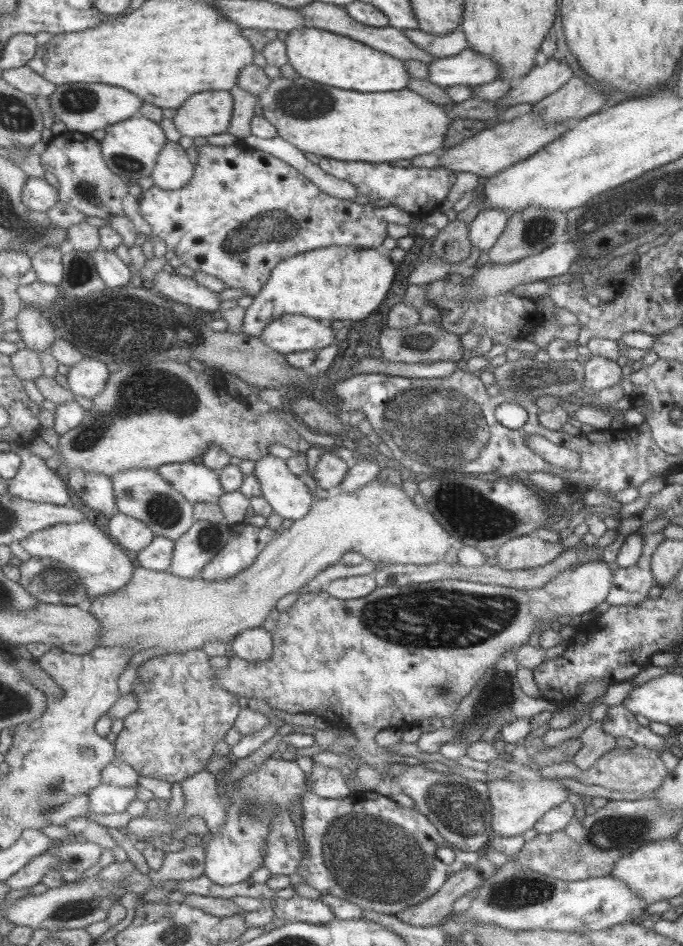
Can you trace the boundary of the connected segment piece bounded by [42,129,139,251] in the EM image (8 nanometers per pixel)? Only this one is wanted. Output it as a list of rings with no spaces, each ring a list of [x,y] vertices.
[[[68,130],[56,136],[48,136],[48,147],[42,154],[42,163],[47,172],[52,172],[60,182],[60,202],[67,203],[86,216],[96,216],[110,222],[110,226],[122,234],[124,244],[134,251],[137,230],[125,210],[123,200],[129,194],[129,184],[115,174],[104,161],[102,141],[90,134]]]

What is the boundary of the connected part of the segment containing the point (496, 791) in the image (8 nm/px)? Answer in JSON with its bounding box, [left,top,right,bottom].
[488,780,569,837]

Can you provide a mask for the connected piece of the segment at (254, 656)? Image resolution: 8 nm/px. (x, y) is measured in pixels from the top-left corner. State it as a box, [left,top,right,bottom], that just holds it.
[233,627,273,662]

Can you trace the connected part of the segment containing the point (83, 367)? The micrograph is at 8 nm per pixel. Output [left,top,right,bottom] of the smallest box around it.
[67,356,112,399]

